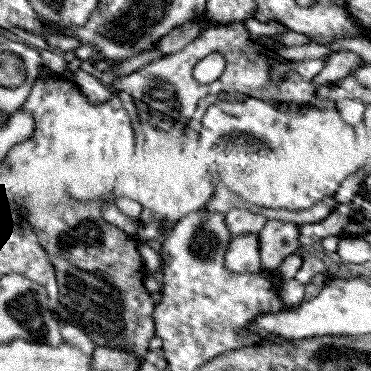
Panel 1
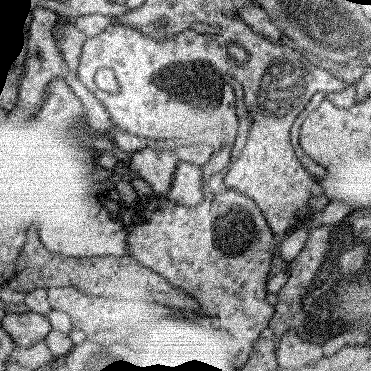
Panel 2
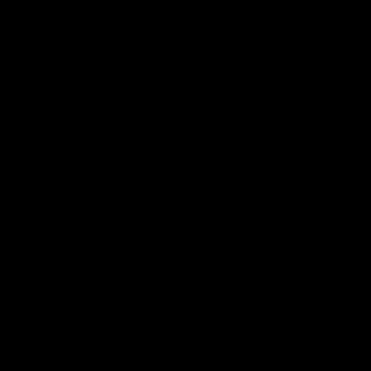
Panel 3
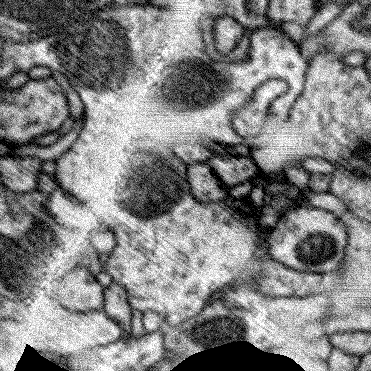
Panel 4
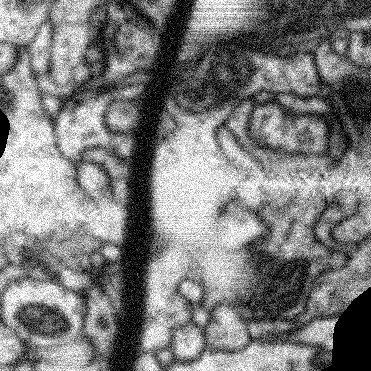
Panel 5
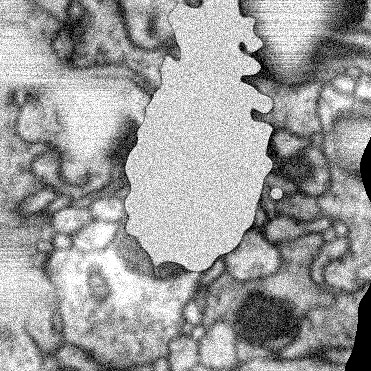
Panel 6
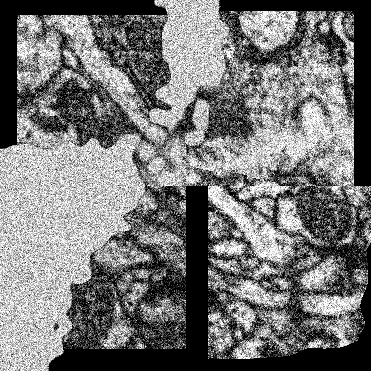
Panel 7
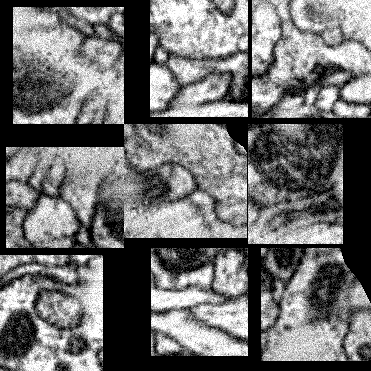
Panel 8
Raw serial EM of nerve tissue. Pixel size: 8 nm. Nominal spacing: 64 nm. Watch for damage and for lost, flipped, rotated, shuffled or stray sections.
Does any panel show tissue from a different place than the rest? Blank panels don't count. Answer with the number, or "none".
7

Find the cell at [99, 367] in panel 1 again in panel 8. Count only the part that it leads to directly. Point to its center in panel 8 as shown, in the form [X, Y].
[232, 278]

